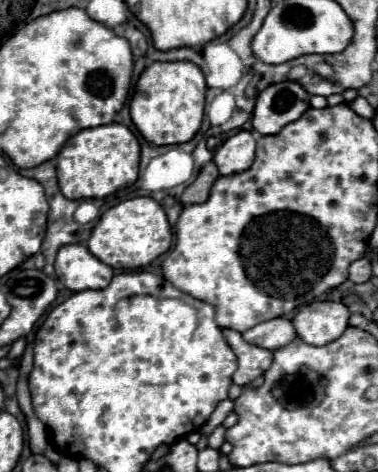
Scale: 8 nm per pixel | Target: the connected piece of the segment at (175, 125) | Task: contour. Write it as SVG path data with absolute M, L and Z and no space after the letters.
M191 61L151 63L139 77L131 99L131 119L139 133L153 145L177 145L195 137L203 121L205 75Z

